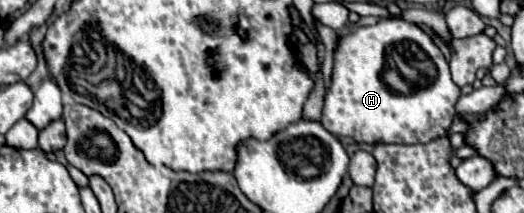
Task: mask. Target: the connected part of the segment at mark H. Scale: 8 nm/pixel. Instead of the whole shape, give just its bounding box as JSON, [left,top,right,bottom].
[321,19,461,143]

